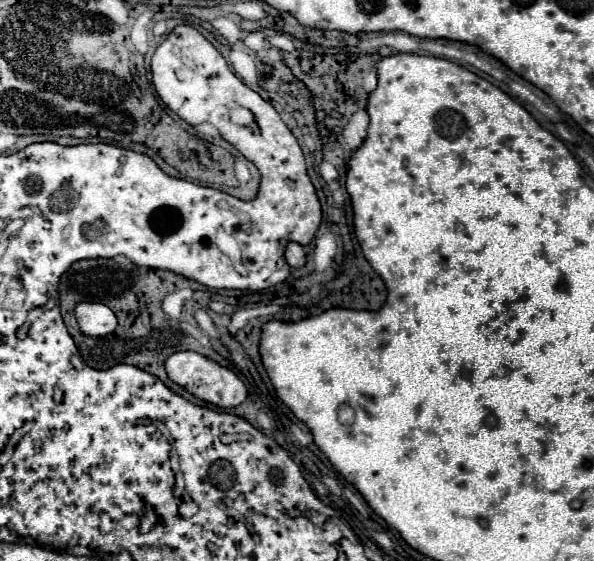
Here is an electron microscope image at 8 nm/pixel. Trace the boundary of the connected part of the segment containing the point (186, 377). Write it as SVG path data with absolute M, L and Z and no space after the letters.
M190 350L174 352L166 360L166 372L168 372L172 382L176 382L178 386L186 388L190 394L194 394L200 400L210 402L218 408L234 408L234 406L242 404L244 398L246 398L246 386L242 384L242 380L230 368L224 368L218 362L206 358L198 352L190 352Z

